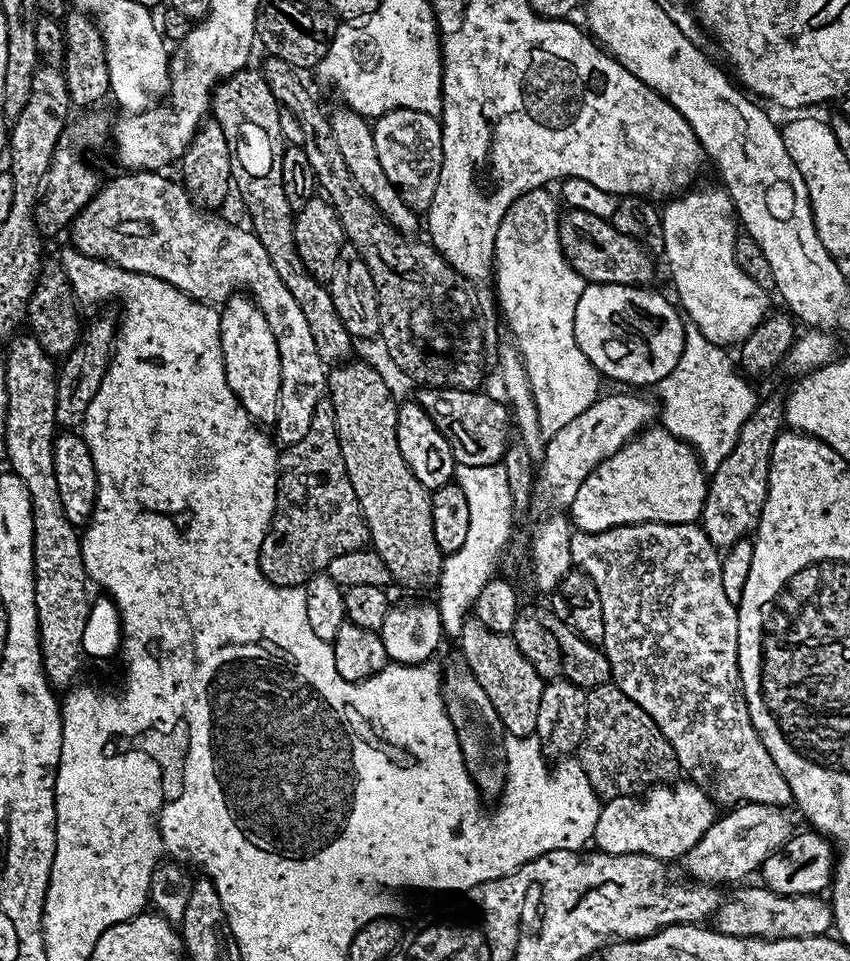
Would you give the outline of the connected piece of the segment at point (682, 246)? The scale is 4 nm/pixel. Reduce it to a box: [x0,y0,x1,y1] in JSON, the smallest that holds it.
[660,187,770,346]

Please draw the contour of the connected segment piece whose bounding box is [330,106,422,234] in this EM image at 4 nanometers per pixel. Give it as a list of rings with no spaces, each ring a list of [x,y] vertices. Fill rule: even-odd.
[[[340,106],[336,113],[333,111],[330,119],[334,138],[338,142],[338,150],[342,150],[342,159],[345,160],[354,182],[358,182],[358,186],[366,194],[366,198],[370,198],[370,202],[374,202],[374,206],[378,206],[380,213],[398,231],[405,234],[416,234],[419,228],[421,231],[422,220],[421,217],[420,220],[416,217],[419,216],[417,209],[410,207],[402,198],[402,194],[398,194],[394,182],[390,182],[390,178],[386,178],[386,170],[382,170],[382,162],[378,162],[378,149],[374,146],[372,124],[347,106]]]

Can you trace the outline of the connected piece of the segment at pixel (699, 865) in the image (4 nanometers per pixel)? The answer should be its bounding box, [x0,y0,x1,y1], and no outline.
[682,803,794,886]

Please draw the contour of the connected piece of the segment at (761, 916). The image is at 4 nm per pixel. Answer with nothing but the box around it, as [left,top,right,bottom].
[714,886,833,939]

